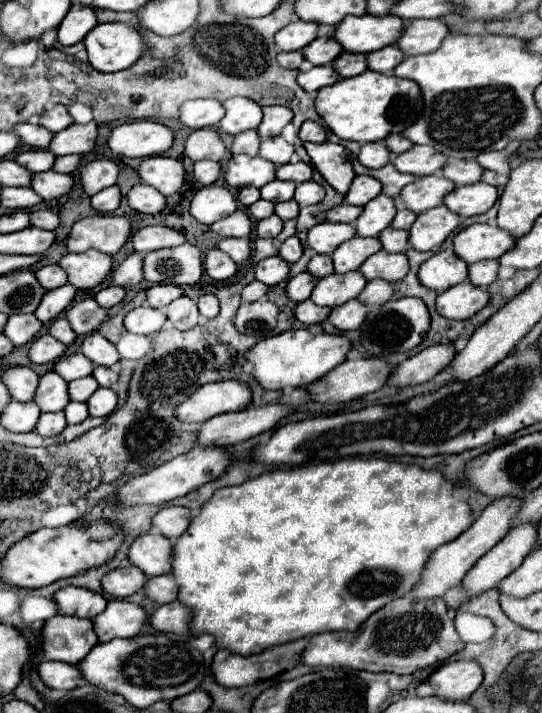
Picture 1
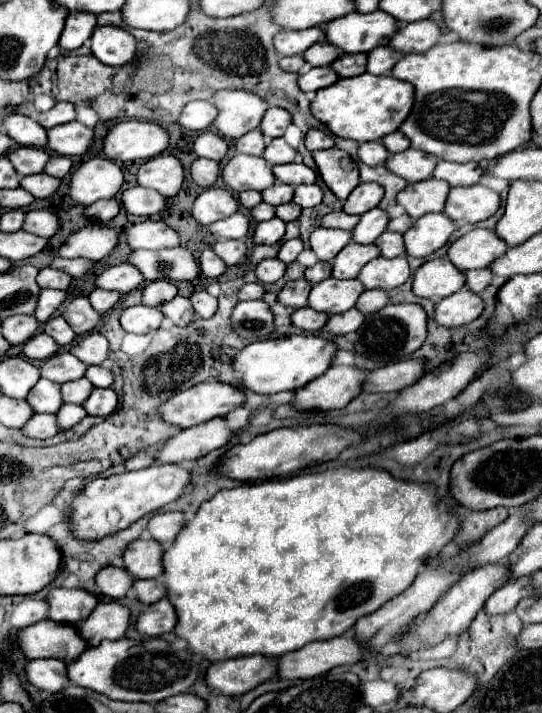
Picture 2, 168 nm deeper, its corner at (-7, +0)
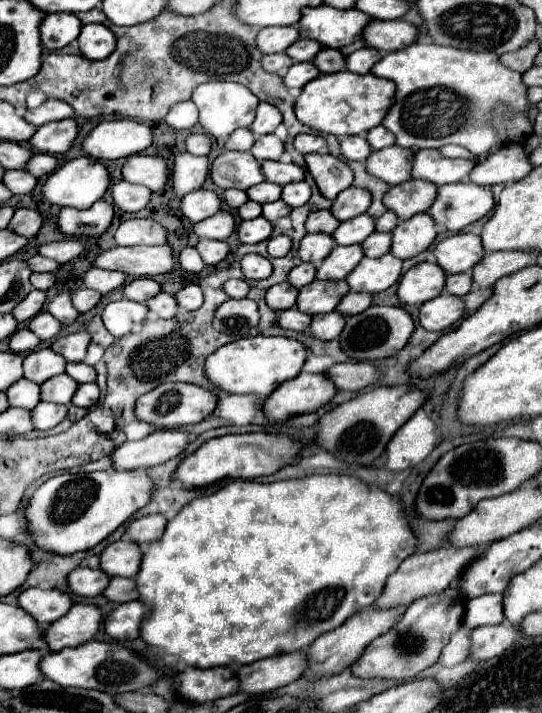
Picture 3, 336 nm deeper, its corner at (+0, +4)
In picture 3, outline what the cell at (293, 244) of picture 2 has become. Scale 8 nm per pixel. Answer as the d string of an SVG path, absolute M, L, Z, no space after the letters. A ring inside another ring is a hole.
M289 236L269 238L269 256L285 256L291 250Z

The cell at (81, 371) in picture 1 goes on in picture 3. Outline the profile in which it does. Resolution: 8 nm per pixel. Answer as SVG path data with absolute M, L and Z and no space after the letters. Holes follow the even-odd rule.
M43 348L43 350L33 350L25 356L23 360L23 374L27 380L41 384L45 380L49 380L51 376L63 374L65 372L65 358L57 352L53 352L51 348Z

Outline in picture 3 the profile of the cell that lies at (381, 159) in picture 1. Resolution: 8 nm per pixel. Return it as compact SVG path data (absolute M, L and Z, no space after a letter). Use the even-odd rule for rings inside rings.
M345 136L341 140L341 154L347 160L365 160L371 154L371 148L363 136Z

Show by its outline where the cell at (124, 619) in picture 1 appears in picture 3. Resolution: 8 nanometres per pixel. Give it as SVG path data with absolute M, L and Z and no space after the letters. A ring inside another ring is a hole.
M75 604L71 610L43 628L43 642L51 652L81 646L95 638L101 626L101 610L93 604Z

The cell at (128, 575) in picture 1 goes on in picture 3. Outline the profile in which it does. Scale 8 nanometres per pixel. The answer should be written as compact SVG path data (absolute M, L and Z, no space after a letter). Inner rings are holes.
M75 568L69 572L67 576L67 584L69 584L69 590L73 594L79 594L79 596L87 596L87 598L93 598L97 594L101 594L107 584L109 584L109 576L103 572L103 570L93 570L93 568Z

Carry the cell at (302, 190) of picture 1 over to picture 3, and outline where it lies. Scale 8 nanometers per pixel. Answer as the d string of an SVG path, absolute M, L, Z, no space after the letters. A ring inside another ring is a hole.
M291 182L291 184L285 184L283 186L283 192L281 192L281 200L287 202L291 208L297 208L297 206L307 204L309 196L311 196L311 188L307 186L307 182Z

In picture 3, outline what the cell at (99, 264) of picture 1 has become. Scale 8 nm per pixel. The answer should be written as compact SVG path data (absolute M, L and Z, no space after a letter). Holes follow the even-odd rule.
M39 254L27 258L25 264L31 268L31 272L55 272L55 270L59 268L59 264L57 264L55 260L43 258L43 256L39 256Z

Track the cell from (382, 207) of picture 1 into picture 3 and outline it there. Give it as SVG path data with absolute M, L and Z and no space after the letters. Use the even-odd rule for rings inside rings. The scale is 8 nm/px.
M361 214L349 222L341 222L331 236L335 244L351 246L351 244L361 244L371 232L375 232L375 220L369 214Z

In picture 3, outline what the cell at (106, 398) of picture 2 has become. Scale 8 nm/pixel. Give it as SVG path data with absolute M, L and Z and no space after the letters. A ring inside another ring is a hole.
M91 382L91 384L79 384L71 402L81 408L91 408L97 404L97 400L99 400L99 386Z

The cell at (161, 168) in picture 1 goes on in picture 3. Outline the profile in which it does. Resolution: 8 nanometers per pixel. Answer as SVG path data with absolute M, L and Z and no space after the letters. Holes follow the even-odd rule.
M133 154L125 160L121 174L131 184L147 186L151 192L157 192L167 182L167 164L159 156Z

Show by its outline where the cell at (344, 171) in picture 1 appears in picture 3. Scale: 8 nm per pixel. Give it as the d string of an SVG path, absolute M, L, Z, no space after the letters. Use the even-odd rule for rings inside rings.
M307 154L305 164L319 192L329 200L337 198L337 194L353 182L351 168L341 158L333 158L331 154Z

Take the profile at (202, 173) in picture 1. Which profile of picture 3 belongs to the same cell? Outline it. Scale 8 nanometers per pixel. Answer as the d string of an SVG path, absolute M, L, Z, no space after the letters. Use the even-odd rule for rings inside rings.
M189 152L175 156L173 172L171 172L175 196L183 198L185 194L199 190L207 178L207 172L209 172L207 156L193 156Z

